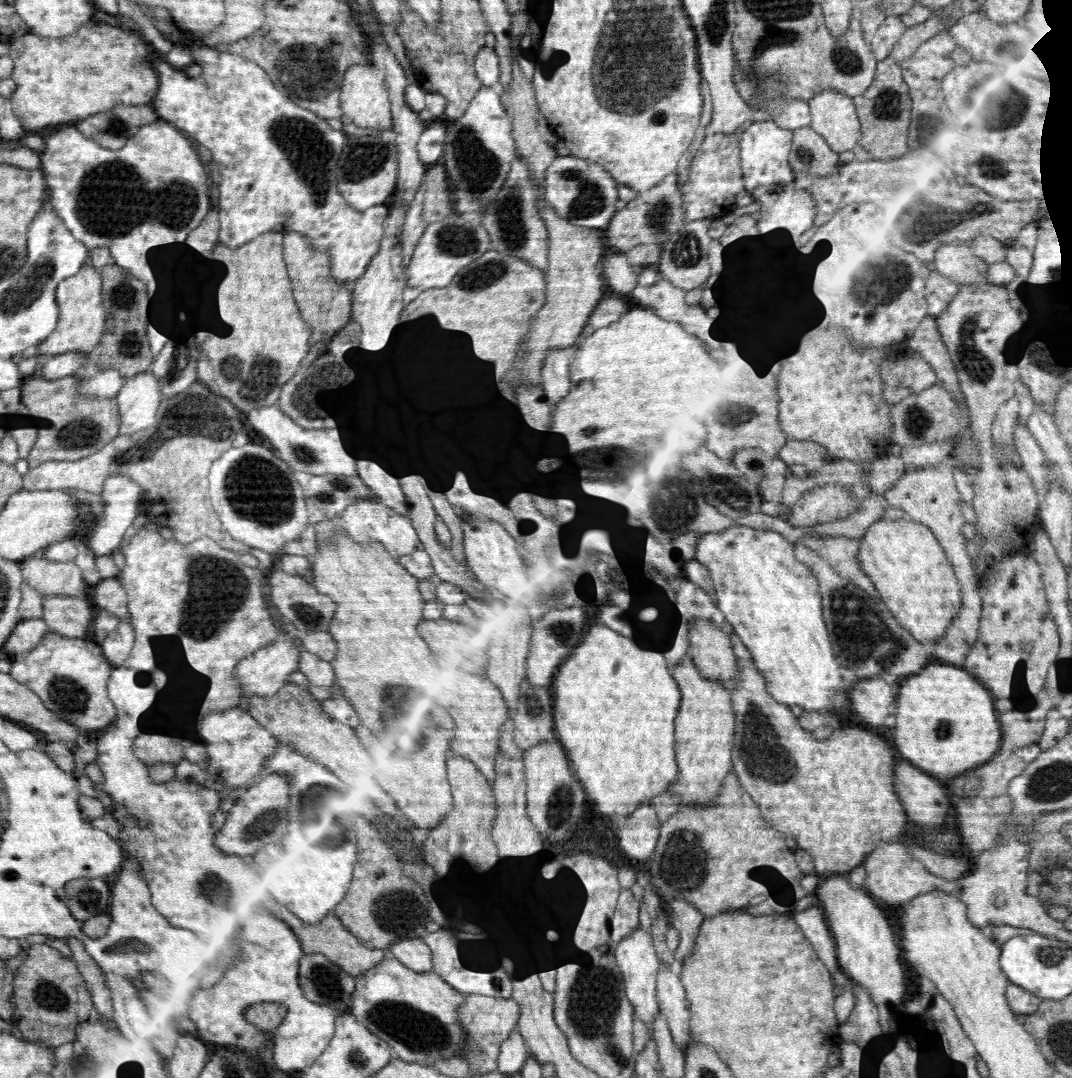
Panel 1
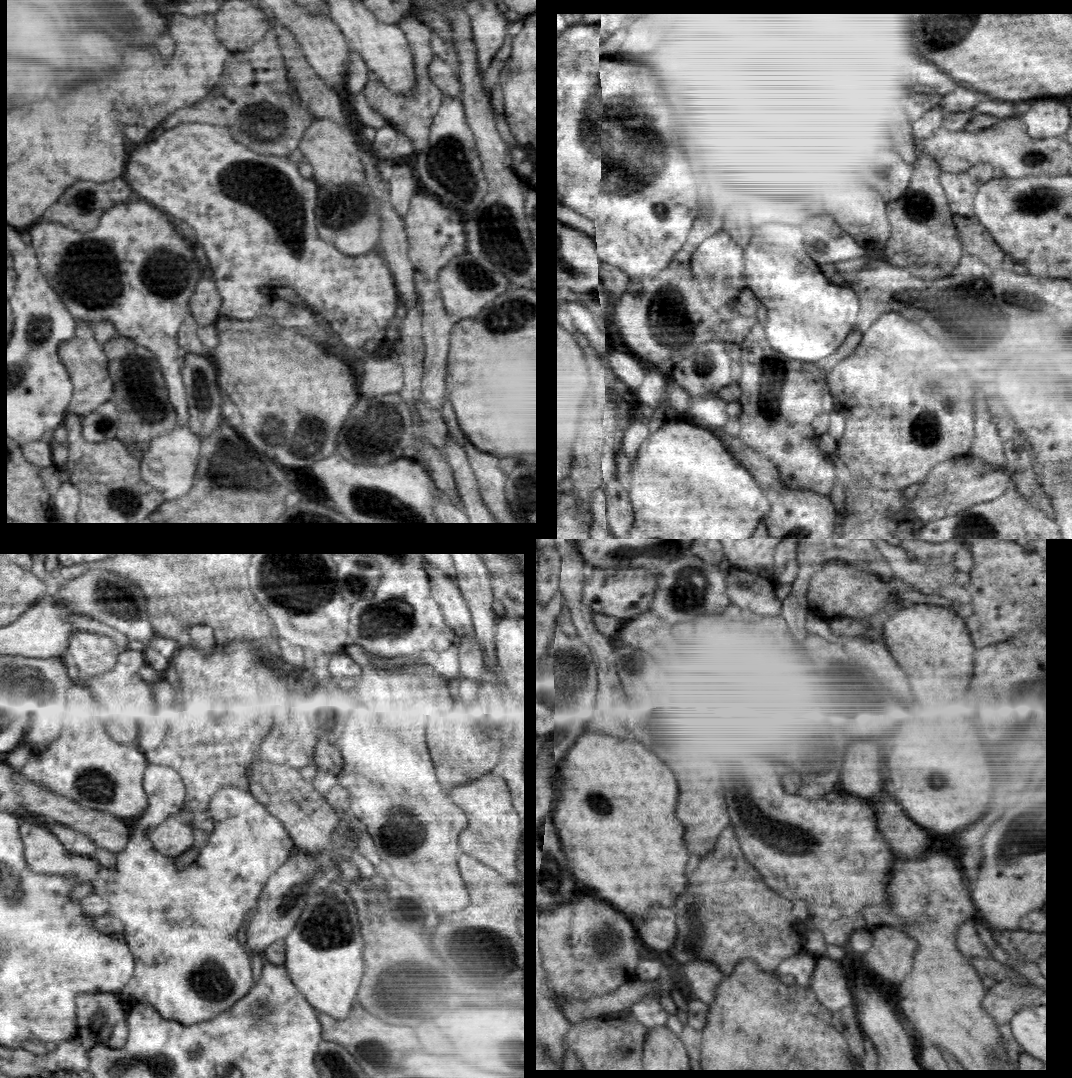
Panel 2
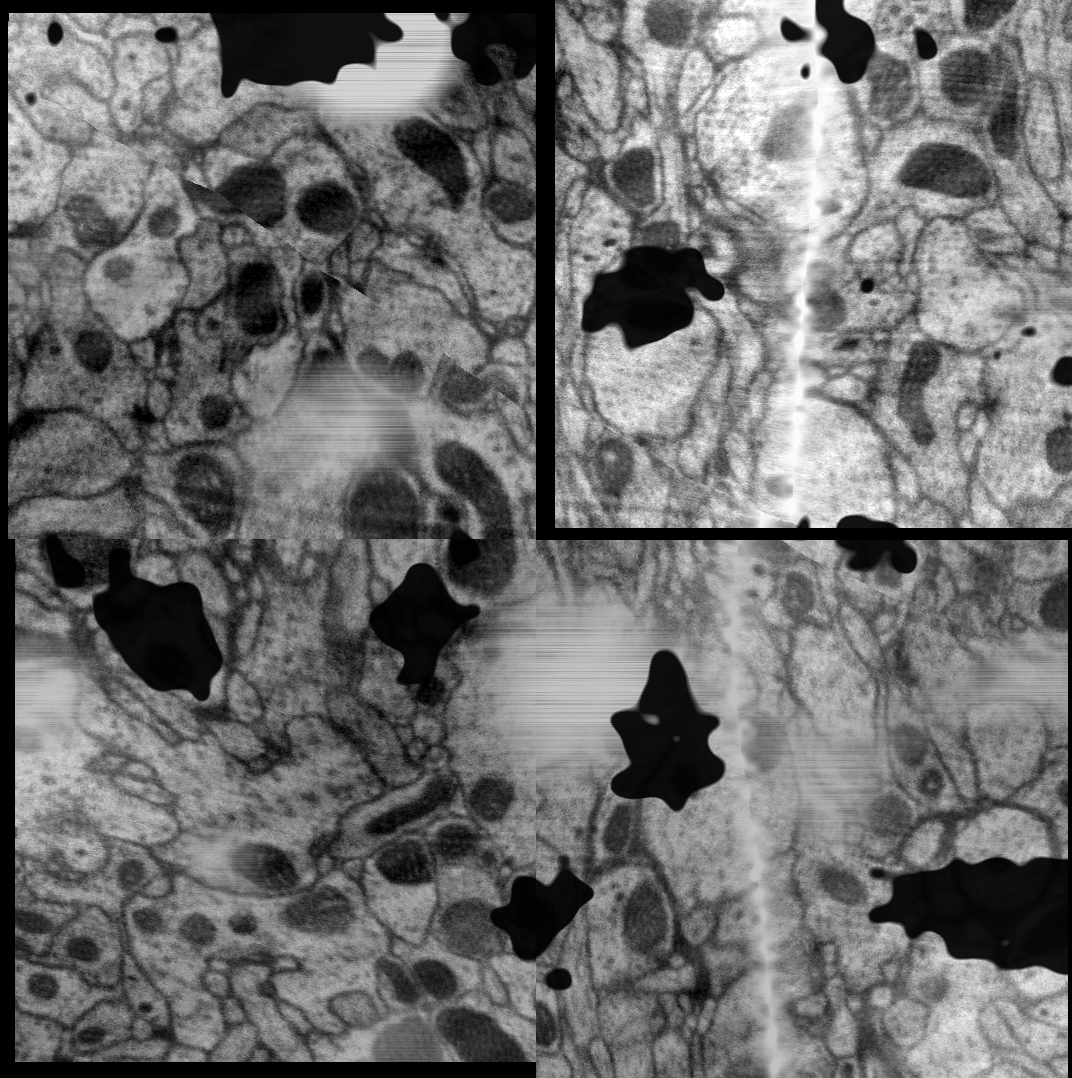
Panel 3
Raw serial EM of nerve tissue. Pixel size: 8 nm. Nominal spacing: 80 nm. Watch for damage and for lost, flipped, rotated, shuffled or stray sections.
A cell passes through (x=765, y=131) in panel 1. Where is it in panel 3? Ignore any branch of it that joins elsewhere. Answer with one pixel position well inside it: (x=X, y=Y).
(x=963, y=302)

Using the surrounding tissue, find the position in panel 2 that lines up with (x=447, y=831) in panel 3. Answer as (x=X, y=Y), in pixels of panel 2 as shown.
(x=364, y=883)

